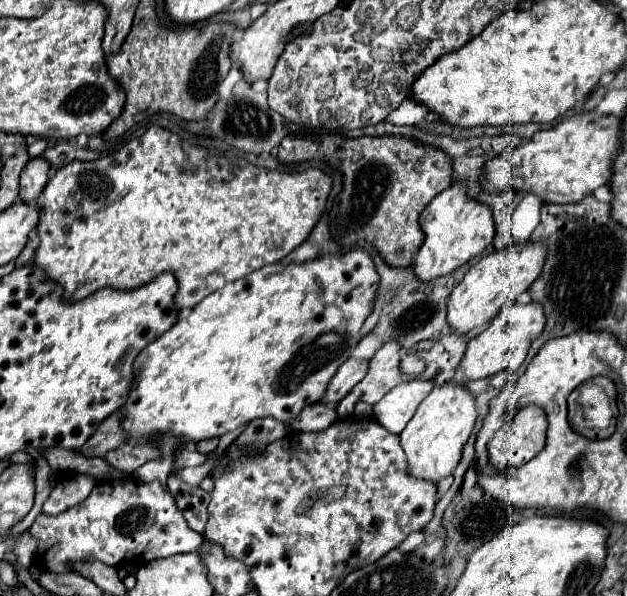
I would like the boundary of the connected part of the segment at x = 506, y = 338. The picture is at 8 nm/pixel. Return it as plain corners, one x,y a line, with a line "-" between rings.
509,302
501,308
501,312
489,322
487,330
483,330
479,336
471,338
467,344
467,350
459,362
459,380
463,384
487,378
503,368
517,370
529,350
529,344
533,338
537,338
543,332
545,326
545,314
543,308
537,302
529,304
519,304
519,302

